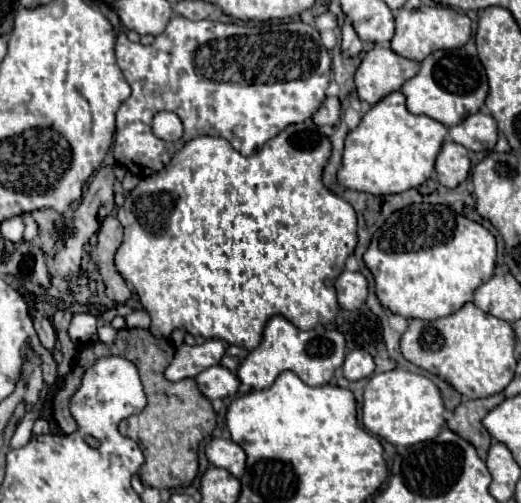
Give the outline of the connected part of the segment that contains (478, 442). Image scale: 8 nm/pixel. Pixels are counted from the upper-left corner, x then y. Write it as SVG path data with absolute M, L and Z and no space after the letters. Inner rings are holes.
M494 394L480 400L464 400L448 420L448 428L470 442L482 460L490 448L490 434L484 430L482 418L500 402L504 402L504 394Z

